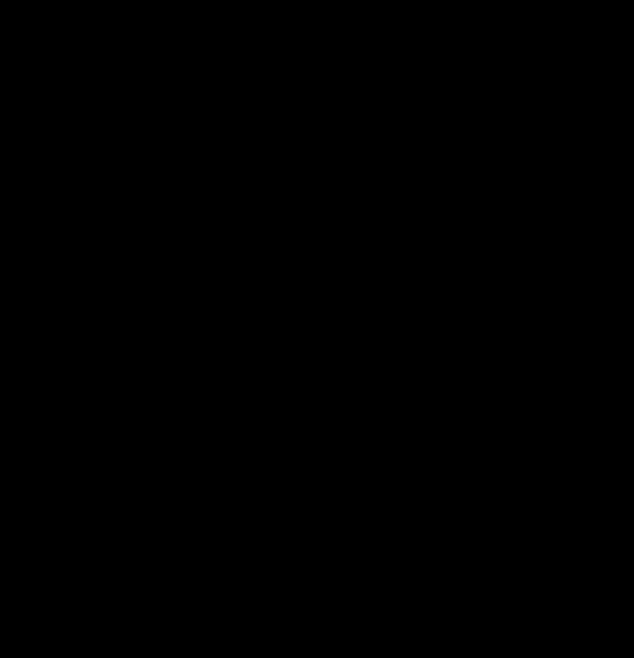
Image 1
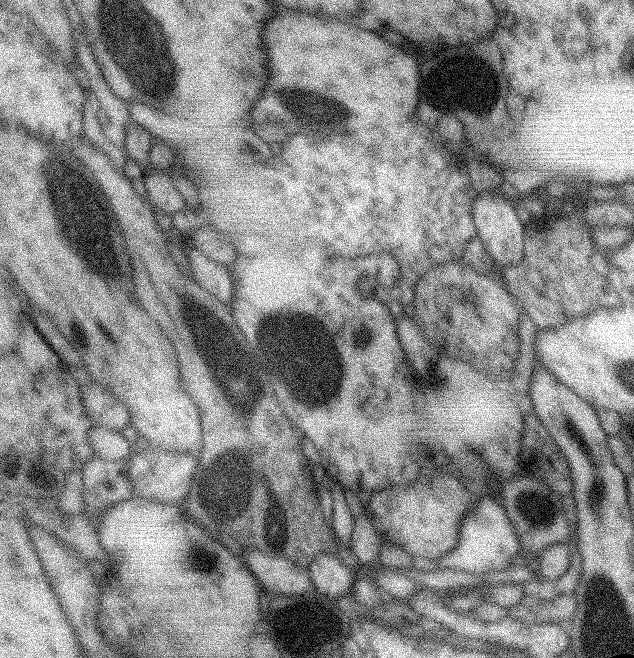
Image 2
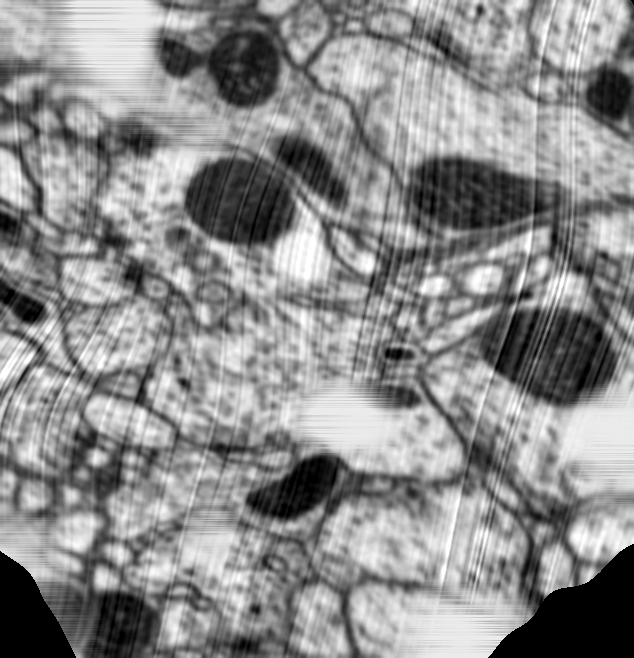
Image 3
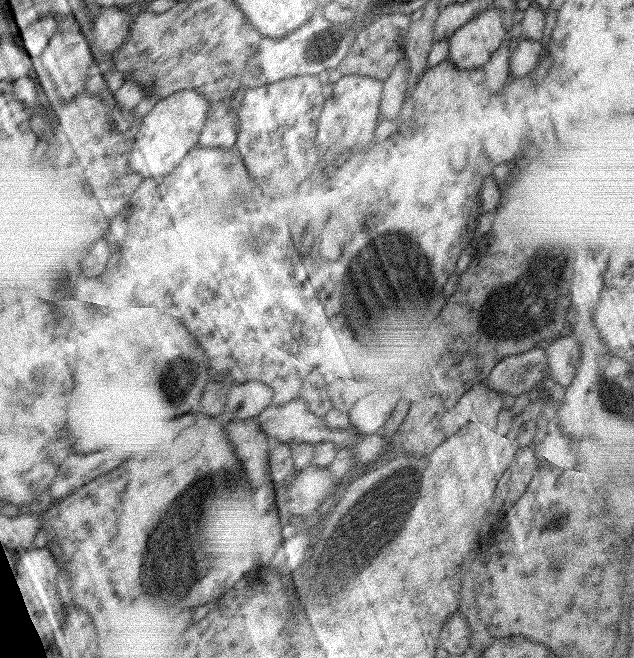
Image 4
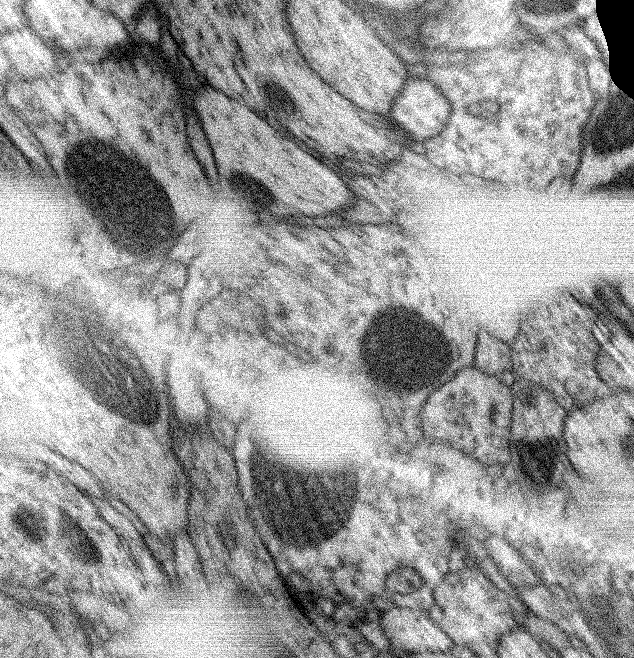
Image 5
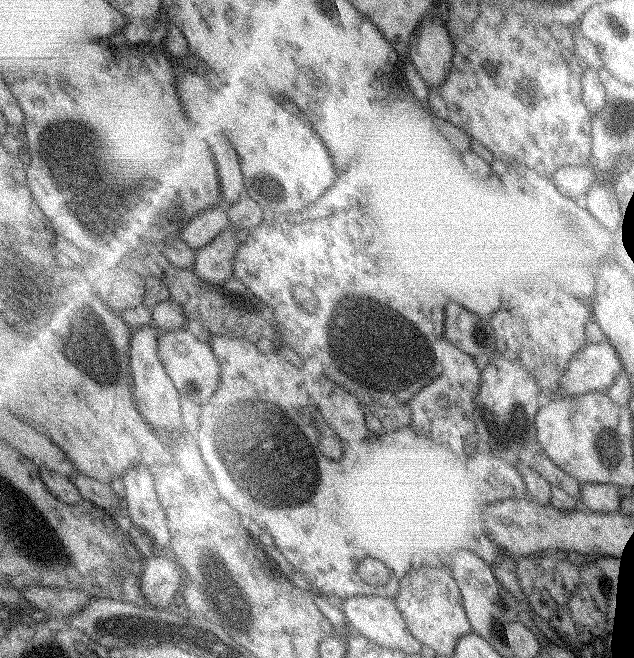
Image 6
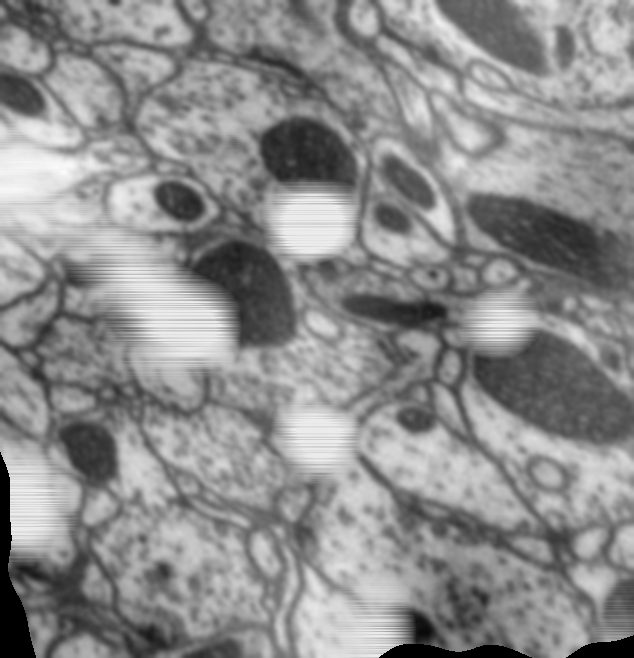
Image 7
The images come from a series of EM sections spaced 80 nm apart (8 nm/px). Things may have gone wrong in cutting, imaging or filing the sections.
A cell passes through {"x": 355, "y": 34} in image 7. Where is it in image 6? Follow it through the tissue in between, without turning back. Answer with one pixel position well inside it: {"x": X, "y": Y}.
{"x": 162, "y": 580}

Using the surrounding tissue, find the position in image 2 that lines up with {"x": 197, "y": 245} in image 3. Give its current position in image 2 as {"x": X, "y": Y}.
{"x": 356, "y": 340}

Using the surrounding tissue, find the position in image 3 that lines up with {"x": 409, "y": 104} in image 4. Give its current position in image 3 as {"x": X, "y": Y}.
{"x": 75, "y": 232}

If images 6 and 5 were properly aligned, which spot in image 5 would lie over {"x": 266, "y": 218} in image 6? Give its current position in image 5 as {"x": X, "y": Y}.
{"x": 251, "y": 216}

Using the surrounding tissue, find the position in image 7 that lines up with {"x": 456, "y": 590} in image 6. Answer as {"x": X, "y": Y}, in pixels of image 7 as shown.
{"x": 83, "y": 117}

